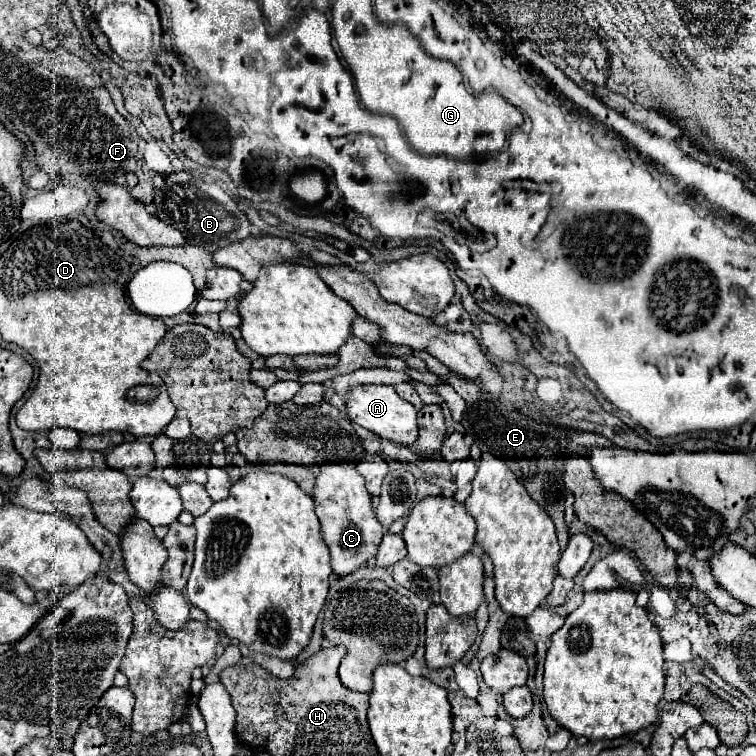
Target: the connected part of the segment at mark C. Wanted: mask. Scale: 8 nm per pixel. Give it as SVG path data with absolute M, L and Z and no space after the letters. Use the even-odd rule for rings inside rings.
M323 464L321 474L315 482L315 508L321 520L323 538L331 552L333 572L337 576L347 576L355 572L359 566L367 564L377 554L377 546L385 534L383 526L375 518L371 506L371 494L365 488L361 474L355 466L349 464Z

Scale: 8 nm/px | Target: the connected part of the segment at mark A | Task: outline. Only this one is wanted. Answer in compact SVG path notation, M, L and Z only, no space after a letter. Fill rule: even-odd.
M369 384L369 386L349 388L347 400L345 400L345 412L355 424L379 434L381 438L385 438L389 442L409 446L417 438L417 412L411 406L411 402L397 396L393 386Z

